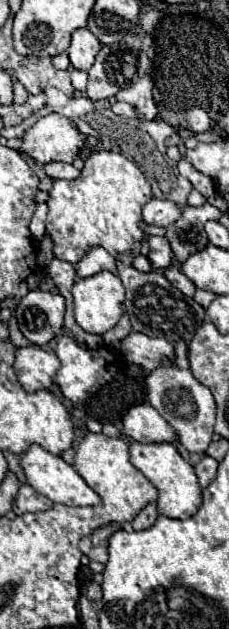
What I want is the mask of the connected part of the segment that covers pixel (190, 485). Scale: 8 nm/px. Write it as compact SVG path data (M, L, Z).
M132 443L130 445L130 461L136 469L140 469L152 485L158 489L158 513L172 519L188 519L192 517L202 503L202 489L198 485L198 477L194 467L186 463L172 443Z

